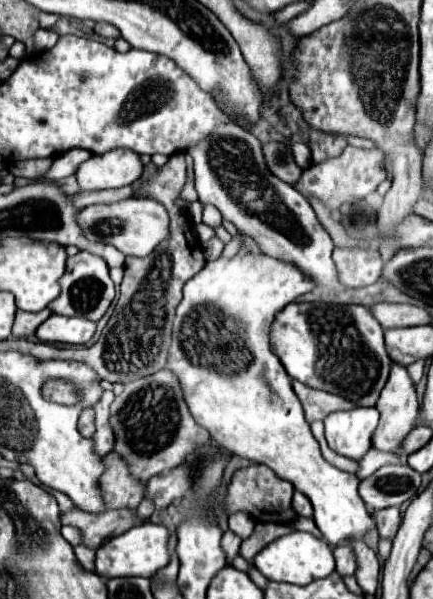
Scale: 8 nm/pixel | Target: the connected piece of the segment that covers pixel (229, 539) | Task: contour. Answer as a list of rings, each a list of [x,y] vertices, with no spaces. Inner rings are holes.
[[[226,531],[226,533],[224,533],[224,537],[222,537],[222,547],[224,547],[226,555],[228,555],[228,563],[238,555],[240,543],[242,543],[242,539],[240,539],[236,533],[232,533],[232,531]]]

